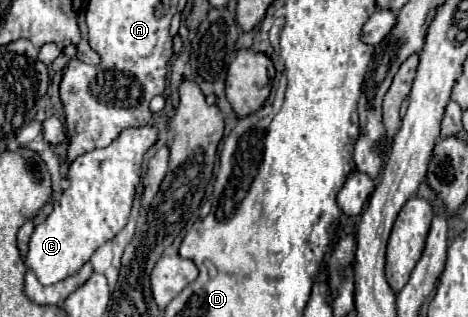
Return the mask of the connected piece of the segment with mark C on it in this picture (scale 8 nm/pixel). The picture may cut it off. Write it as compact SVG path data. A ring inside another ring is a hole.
M156 126L126 128L106 148L98 148L78 156L68 170L68 190L62 192L50 216L38 224L30 236L28 254L24 258L42 284L56 284L80 270L90 256L106 240L114 238L128 222L136 184L140 182L140 166L144 152L156 142Z

